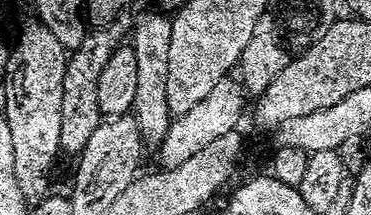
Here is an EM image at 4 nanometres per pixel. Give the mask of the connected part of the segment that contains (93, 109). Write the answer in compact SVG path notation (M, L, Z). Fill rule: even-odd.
M102 30L91 31L78 48L69 53L64 70L64 102L60 102L60 149L63 153L81 154L92 130L96 130L104 117L100 102L96 102L96 86L100 83L100 70L116 47L116 41Z

